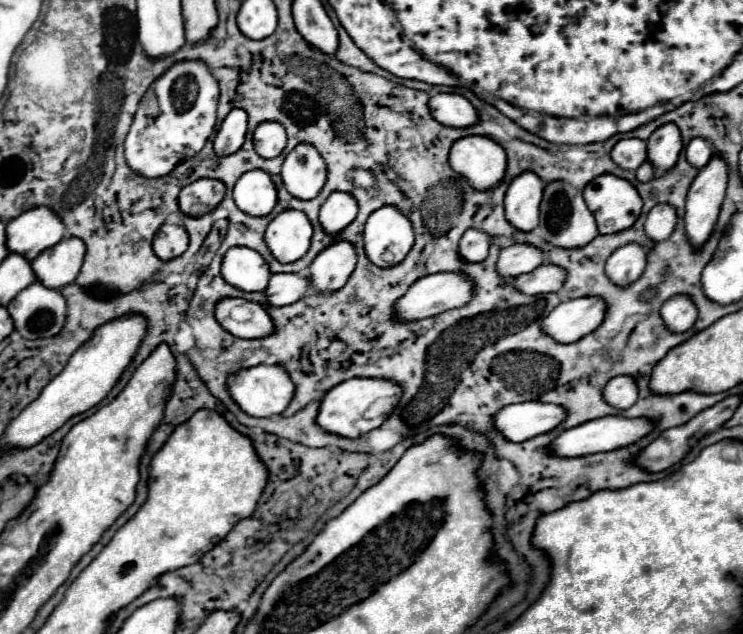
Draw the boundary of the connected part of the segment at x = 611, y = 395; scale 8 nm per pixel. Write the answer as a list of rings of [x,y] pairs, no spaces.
[[[614,377],[606,383],[602,397],[610,407],[624,411],[638,399],[638,389],[634,389],[634,381],[630,381],[630,377]]]

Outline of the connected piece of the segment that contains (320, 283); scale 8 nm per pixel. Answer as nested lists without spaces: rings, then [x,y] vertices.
[[[338,241],[326,247],[308,267],[308,281],[316,293],[332,293],[346,285],[356,265],[354,245]]]

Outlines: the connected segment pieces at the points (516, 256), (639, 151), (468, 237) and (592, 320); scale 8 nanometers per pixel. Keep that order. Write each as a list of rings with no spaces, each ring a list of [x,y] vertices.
[[[510,245],[500,251],[500,257],[496,261],[496,273],[504,279],[518,277],[522,273],[530,273],[536,267],[540,267],[544,261],[542,253],[538,253],[538,247],[534,245]]]
[[[620,139],[612,149],[612,161],[622,169],[636,171],[646,161],[646,143],[642,139]]]
[[[468,229],[458,243],[458,255],[462,261],[480,263],[486,259],[488,247],[490,247],[490,237],[486,237],[486,233],[478,233],[476,229]]]
[[[598,297],[570,299],[554,307],[548,317],[542,319],[540,329],[544,335],[550,335],[556,343],[568,345],[592,333],[602,323],[604,313],[606,305],[602,305]]]

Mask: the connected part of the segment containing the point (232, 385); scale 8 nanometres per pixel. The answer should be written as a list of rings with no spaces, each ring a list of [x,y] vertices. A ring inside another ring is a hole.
[[[256,365],[256,367],[240,369],[238,373],[228,377],[226,387],[230,397],[238,403],[238,407],[250,417],[280,415],[294,397],[294,383],[290,381],[290,375],[278,365]]]

